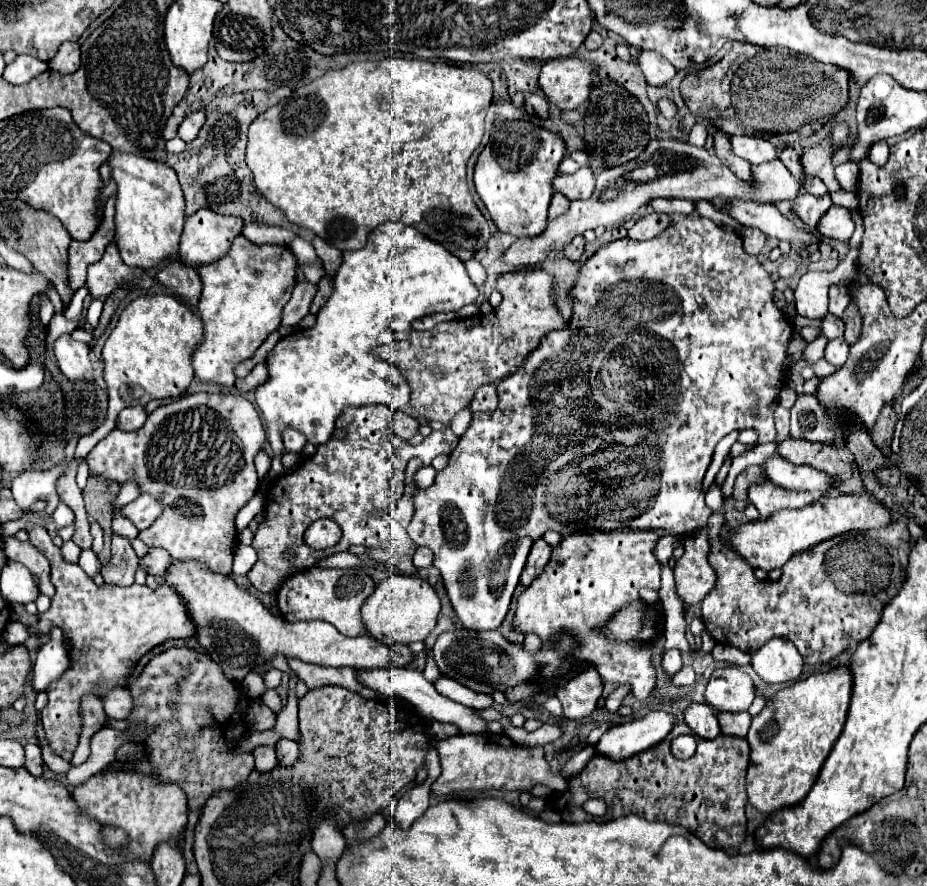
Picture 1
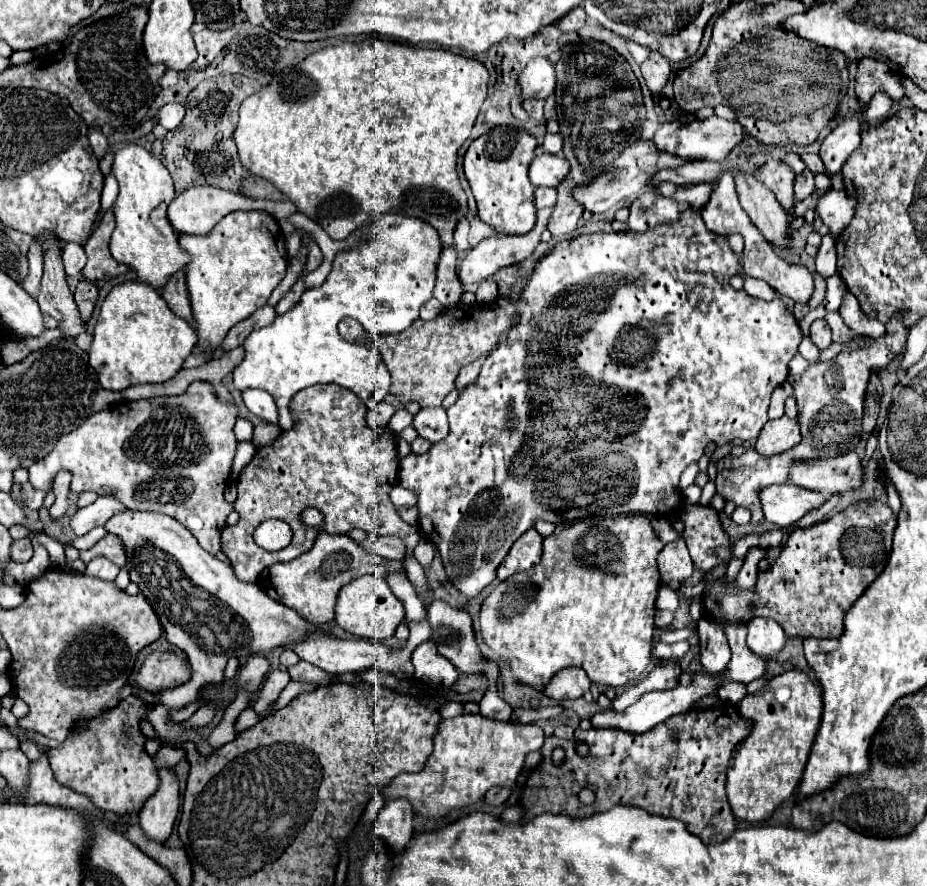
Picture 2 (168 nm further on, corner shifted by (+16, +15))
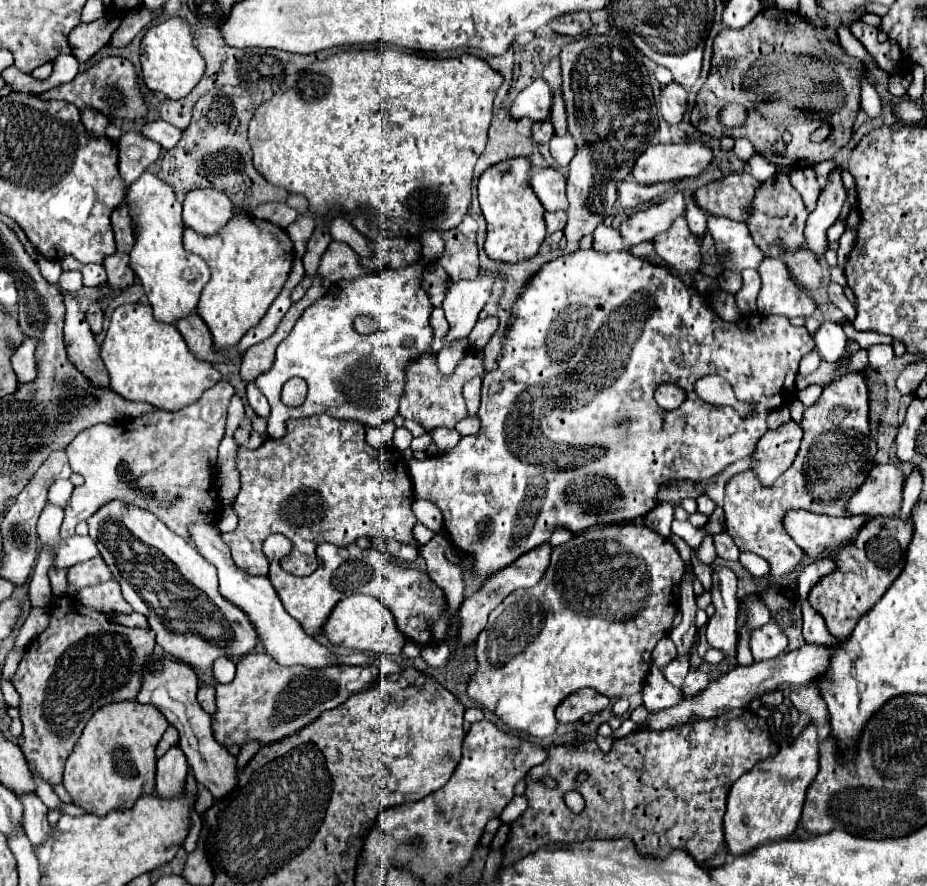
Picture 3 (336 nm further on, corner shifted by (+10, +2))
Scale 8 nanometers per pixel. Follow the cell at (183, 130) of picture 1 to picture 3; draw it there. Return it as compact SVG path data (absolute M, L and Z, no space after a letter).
M158 120L158 122L148 122L144 128L142 128L142 134L154 142L158 142L162 148L174 148L182 136L182 130L164 122L164 120Z

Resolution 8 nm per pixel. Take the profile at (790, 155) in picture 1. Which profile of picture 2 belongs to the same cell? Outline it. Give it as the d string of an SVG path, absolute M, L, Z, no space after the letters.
M771 159L759 168L754 177L776 195L784 211L794 207L794 173L790 167Z

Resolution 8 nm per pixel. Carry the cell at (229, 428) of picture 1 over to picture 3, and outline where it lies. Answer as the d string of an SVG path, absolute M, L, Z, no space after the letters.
M220 380L200 400L178 412L154 410L122 424L96 424L82 430L66 448L66 454L72 472L82 474L84 484L74 488L60 536L70 538L80 520L88 520L112 500L120 500L156 514L172 532L194 544L188 526L196 522L216 524L220 514L220 502L216 500L216 458L232 394L234 388Z

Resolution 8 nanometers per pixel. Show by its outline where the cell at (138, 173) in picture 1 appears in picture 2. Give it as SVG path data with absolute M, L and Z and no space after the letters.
M130 143L114 153L112 171L118 179L120 193L112 207L116 215L116 229L112 233L110 253L118 263L134 267L144 283L154 289L162 289L176 271L188 265L190 259L178 245L176 231L166 217L166 207L176 197L172 177L160 159L136 143Z

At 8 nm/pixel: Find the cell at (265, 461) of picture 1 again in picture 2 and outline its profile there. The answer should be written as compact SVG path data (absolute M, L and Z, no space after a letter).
M238 419L234 425L234 435L238 441L250 441L252 439L252 423L248 419Z

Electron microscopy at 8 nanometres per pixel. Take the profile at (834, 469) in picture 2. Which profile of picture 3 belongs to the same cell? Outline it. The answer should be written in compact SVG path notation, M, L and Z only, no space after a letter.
M876 464L866 476L864 484L850 496L848 514L868 514L868 516L896 516L902 500L902 472L894 464Z

